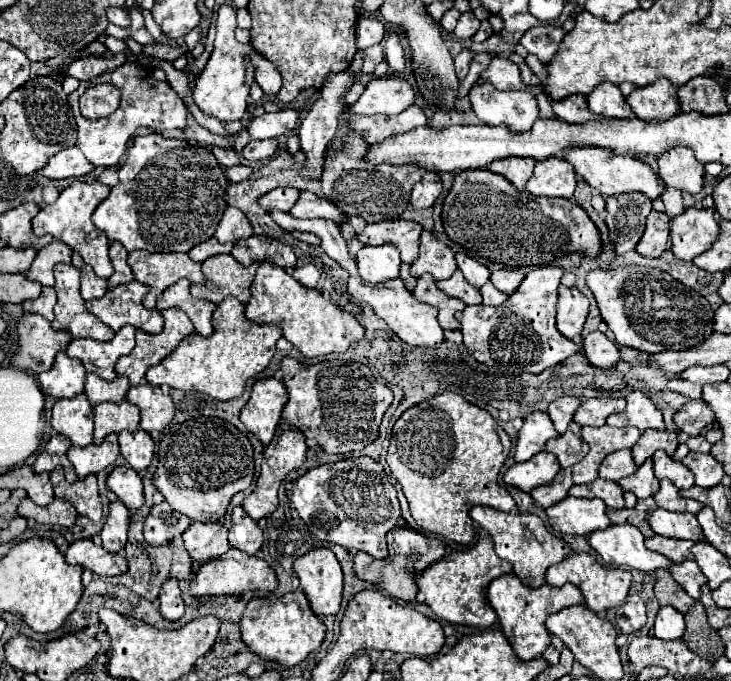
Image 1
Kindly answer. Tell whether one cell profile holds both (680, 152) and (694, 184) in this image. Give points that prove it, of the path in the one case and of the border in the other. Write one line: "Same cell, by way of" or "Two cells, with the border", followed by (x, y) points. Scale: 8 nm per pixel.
Same cell, by way of (687, 168)

